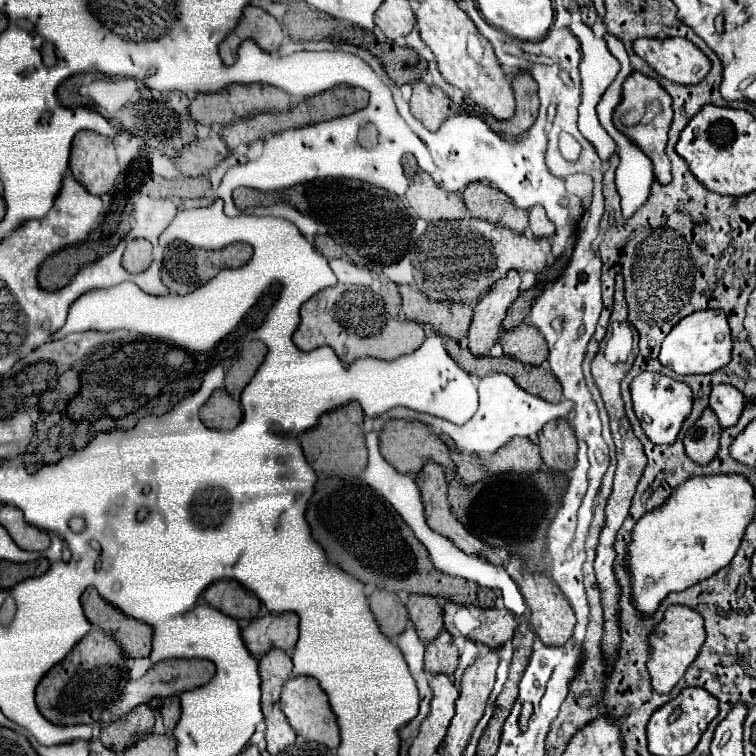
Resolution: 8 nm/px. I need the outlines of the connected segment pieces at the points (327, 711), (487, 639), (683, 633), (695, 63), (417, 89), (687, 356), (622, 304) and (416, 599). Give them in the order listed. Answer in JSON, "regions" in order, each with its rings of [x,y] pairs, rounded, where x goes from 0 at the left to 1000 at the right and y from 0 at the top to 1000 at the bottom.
{"regions":[[[[386,896],[384,901],[378,901],[370,919],[370,938],[378,946],[384,962],[392,967],[392,972],[402,975],[405,980],[421,980],[434,991],[444,991],[450,985],[450,967],[447,967],[444,948],[434,933],[434,922],[426,917],[418,898]]],[[[627,806],[624,811],[635,819],[635,829],[624,837],[624,848],[640,851],[648,858],[664,856],[672,845],[677,845],[680,832],[685,829],[685,819],[672,806]]],[[[905,800],[884,803],[876,824],[868,832],[868,840],[860,845],[862,869],[857,874],[857,888],[862,896],[862,911],[868,917],[886,917],[889,909],[902,898],[902,893],[907,890],[913,877],[923,869],[931,848],[934,848],[931,819],[923,808],[905,803]]],[[[902,49],[841,52],[839,67],[870,99],[902,112],[926,110],[939,91],[939,78],[915,54]]],[[[553,107],[545,115],[548,115],[542,131],[545,152],[556,157],[569,173],[577,173],[585,165],[585,160],[601,152],[601,139],[582,115],[563,112],[561,107]]],[[[955,409],[921,411],[905,419],[876,454],[873,480],[886,485],[899,496],[923,496],[923,493],[944,493],[952,485],[966,480],[968,467],[968,443],[960,425],[960,414]]],[[[815,364],[815,390],[812,390],[812,411],[810,411],[810,422],[828,422],[828,414],[831,414],[831,403],[828,403],[828,396],[825,396],[825,369],[823,364]]],[[[542,787],[537,803],[540,803],[545,824],[550,827],[553,843],[561,851],[577,845],[587,827],[587,821],[585,821],[587,811],[585,811],[582,795],[569,787]]]]}

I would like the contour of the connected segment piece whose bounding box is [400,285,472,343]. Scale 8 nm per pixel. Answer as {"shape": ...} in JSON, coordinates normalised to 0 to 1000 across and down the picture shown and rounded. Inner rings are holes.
{"shape":[[[545,377],[529,380],[529,390],[537,422],[550,425],[556,430],[569,430],[571,435],[577,435],[577,440],[582,440],[582,446],[601,448],[606,454],[619,443],[619,433],[624,425],[622,403],[569,401]]]}

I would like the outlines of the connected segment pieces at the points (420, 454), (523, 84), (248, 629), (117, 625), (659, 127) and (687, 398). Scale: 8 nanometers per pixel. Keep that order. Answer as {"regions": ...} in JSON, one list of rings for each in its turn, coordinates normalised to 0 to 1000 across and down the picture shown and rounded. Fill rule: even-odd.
{"regions":[[[[513,557],[503,575],[503,597],[505,597],[505,604],[519,618],[524,618],[529,626],[540,626],[540,628],[556,626],[556,620],[561,618],[563,610],[574,610],[574,612],[585,615],[587,620],[603,620],[603,615],[595,604],[593,589],[579,575],[574,575],[574,591],[571,591],[571,570],[556,557]]],[[[693,94],[685,102],[677,104],[677,118],[680,118],[680,128],[683,128],[683,152],[672,160],[656,160],[653,155],[643,155],[643,163],[648,165],[648,171],[664,181],[688,181],[690,176],[696,176],[704,163],[712,155],[712,112],[709,107]]],[[[354,811],[339,821],[331,821],[320,832],[320,848],[336,869],[349,866],[357,858],[389,858],[394,848],[394,813]]],[[[116,776],[108,787],[108,803],[111,813],[122,827],[130,827],[135,835],[148,837],[148,843],[161,856],[164,869],[196,869],[201,861],[201,829],[193,824],[185,824],[153,803],[148,803],[143,795],[138,795],[124,776]]],[[[839,94],[828,110],[825,110],[825,126],[820,139],[812,147],[812,165],[817,173],[823,173],[836,189],[841,189],[865,216],[865,231],[873,242],[886,242],[886,210],[881,205],[881,189],[884,189],[884,171],[890,159],[889,134],[886,126],[873,115],[873,110],[862,102],[854,102],[844,94]]],[[[847,493],[836,509],[836,530],[841,552],[847,554],[847,562],[857,581],[868,589],[886,589],[894,583],[899,565],[905,554],[915,544],[915,515],[907,507],[899,507],[894,501],[886,501],[881,496],[870,493]]]]}

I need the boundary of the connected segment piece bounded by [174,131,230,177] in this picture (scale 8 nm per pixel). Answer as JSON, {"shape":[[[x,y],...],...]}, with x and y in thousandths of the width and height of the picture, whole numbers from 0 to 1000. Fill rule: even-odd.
{"shape":[[[280,173],[275,184],[262,184],[259,192],[254,192],[254,197],[243,197],[243,202],[235,210],[230,210],[230,218],[246,234],[265,234],[275,231],[275,226],[294,216],[302,205],[302,192],[288,176]]]}

